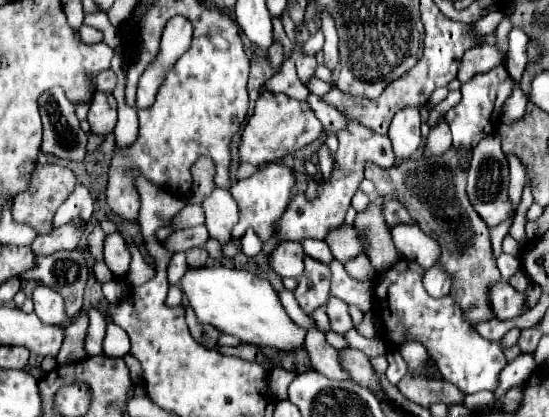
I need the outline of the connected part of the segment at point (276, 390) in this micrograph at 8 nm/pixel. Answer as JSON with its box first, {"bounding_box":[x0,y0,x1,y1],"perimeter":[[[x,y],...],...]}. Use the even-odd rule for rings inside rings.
{"bounding_box":[268,368,298,400],"perimeter":[[[276,368],[268,376],[268,390],[276,400],[288,400],[288,386],[290,382],[298,376],[296,370],[286,370],[286,368]]]}

